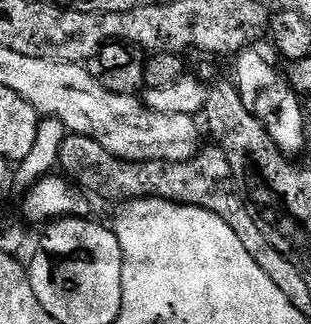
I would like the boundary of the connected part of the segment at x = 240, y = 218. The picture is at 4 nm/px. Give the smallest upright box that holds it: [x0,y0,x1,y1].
[58,133,281,272]

